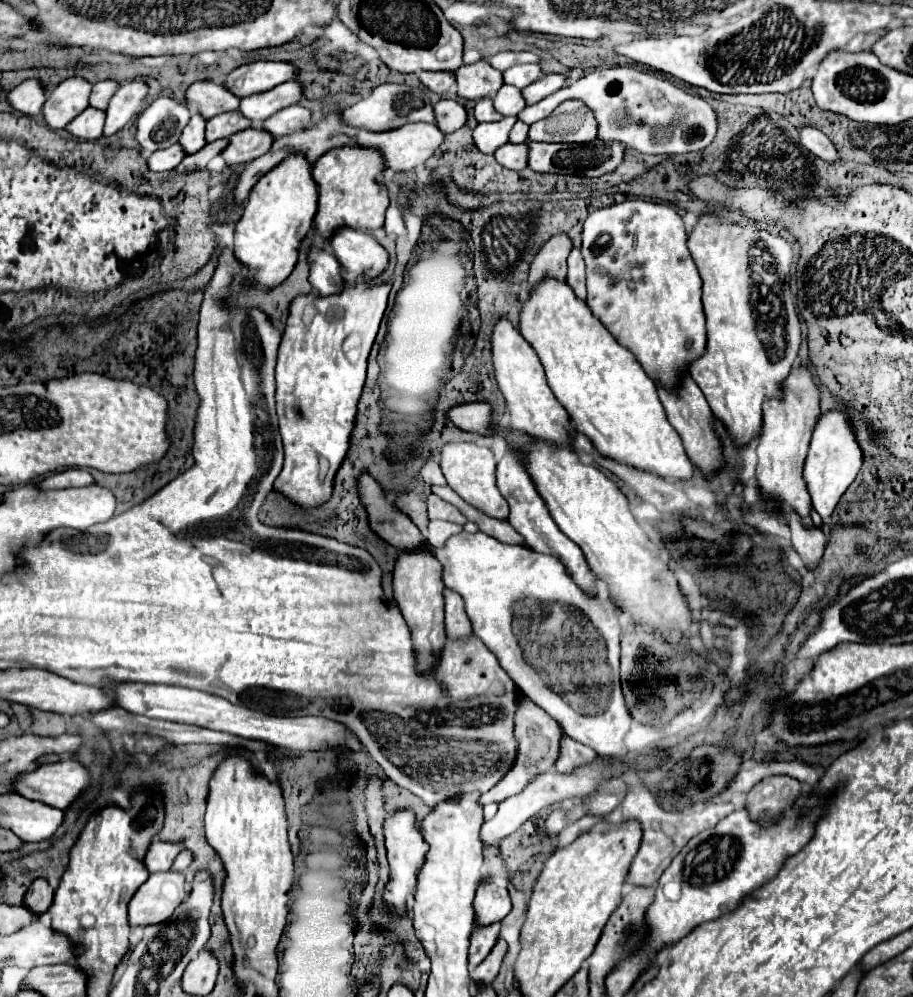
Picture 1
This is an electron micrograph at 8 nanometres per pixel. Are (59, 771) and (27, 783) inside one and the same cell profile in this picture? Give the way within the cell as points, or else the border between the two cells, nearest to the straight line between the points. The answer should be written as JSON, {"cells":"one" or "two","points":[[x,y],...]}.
{"cells":"one","points":[[44,777]]}

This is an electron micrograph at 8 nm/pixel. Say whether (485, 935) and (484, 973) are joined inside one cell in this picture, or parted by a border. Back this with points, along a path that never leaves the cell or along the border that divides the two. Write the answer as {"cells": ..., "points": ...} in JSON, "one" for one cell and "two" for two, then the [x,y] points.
{"cells":"two","points":[[472,967],[479,966],[488,957],[488,954],[491,953],[492,948],[496,945],[499,936]]}

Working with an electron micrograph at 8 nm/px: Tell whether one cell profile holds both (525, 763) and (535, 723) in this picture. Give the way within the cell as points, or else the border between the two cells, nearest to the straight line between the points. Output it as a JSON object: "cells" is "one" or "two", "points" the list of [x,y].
{"cells":"one","points":[[539,745]]}

